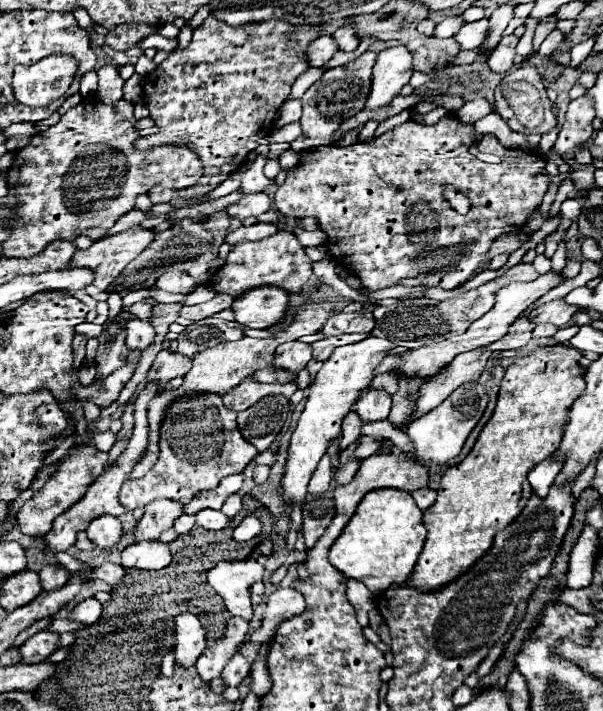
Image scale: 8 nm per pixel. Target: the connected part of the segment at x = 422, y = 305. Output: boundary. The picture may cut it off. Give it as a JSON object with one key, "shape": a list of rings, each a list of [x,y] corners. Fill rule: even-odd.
{"shape":[[[518,263],[514,265],[506,275],[488,281],[486,285],[468,291],[456,299],[446,299],[446,301],[434,301],[434,299],[408,299],[408,301],[400,301],[396,305],[390,307],[376,307],[376,327],[372,329],[370,335],[376,337],[386,337],[392,341],[414,341],[414,339],[446,339],[446,337],[454,337],[464,333],[476,319],[480,319],[488,309],[492,309],[494,305],[494,291],[500,289],[506,283],[512,281],[532,281],[536,279],[538,273],[534,271],[534,267],[530,263]]]}

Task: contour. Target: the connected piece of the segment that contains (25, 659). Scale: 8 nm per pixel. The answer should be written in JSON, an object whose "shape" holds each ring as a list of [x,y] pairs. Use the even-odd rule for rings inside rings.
{"shape":[[[40,631],[32,635],[24,645],[18,647],[20,651],[20,663],[40,663],[44,661],[52,651],[56,651],[58,635],[50,631]]]}

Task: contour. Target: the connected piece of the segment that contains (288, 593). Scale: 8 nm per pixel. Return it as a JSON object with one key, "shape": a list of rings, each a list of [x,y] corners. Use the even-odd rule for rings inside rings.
{"shape":[[[282,587],[278,591],[274,591],[268,599],[266,613],[264,613],[264,619],[262,619],[262,627],[258,631],[254,631],[254,635],[250,635],[250,641],[256,641],[256,643],[270,641],[274,637],[278,623],[282,619],[288,619],[292,615],[302,613],[304,607],[306,607],[304,597],[296,589]]]}

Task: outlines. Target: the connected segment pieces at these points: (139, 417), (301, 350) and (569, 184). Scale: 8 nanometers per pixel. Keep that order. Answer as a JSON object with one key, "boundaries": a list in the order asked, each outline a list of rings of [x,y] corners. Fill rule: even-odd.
{"boundaries":[[[[146,383],[146,387],[138,393],[136,403],[134,403],[134,433],[132,433],[132,437],[130,437],[130,443],[128,443],[126,451],[124,451],[114,463],[110,463],[110,465],[96,477],[94,483],[90,483],[86,495],[84,495],[78,503],[74,503],[68,511],[64,511],[60,517],[56,517],[56,521],[54,521],[52,529],[50,529],[50,533],[44,537],[44,543],[46,543],[52,551],[64,551],[64,549],[68,549],[70,545],[74,545],[74,543],[76,543],[76,535],[78,535],[80,531],[84,531],[86,525],[88,525],[96,515],[108,513],[108,515],[116,515],[116,517],[118,517],[118,515],[126,513],[126,509],[124,509],[124,507],[120,505],[120,501],[118,501],[118,491],[120,491],[120,485],[124,483],[124,479],[128,479],[128,475],[132,473],[134,465],[140,461],[140,455],[144,453],[144,449],[146,449],[146,445],[148,445],[148,403],[150,403],[156,395],[158,395],[156,383]]],[[[290,341],[284,343],[276,349],[274,365],[278,369],[290,369],[290,371],[300,371],[306,367],[306,363],[312,359],[312,347],[302,343],[302,341]]],[[[570,176],[561,184],[558,188],[555,200],[551,205],[549,218],[560,215],[560,205],[563,201],[574,198],[576,194],[576,187]]]]}

